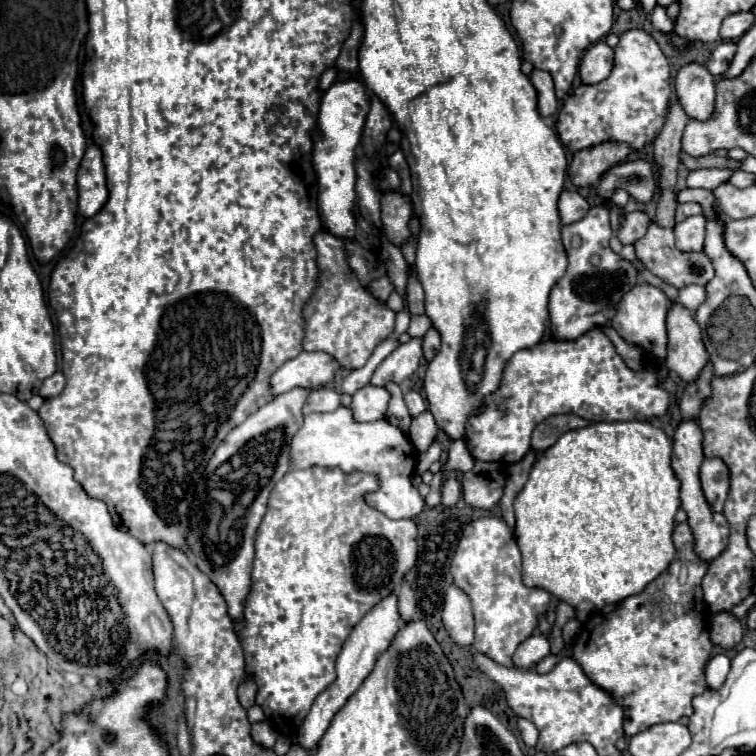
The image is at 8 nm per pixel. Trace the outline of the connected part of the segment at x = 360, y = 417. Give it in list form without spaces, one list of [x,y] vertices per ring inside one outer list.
[[[366,385],[352,397],[352,417],[354,421],[378,421],[386,415],[386,405],[388,405],[388,391],[384,387],[374,387]]]

